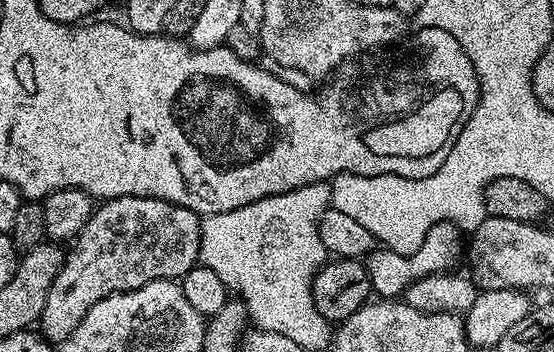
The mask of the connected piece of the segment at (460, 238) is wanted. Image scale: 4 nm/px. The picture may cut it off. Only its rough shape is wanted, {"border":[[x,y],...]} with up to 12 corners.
{"border":[[443,222],[412,255],[383,245],[364,256],[381,300],[448,273],[466,255],[466,235]]}

